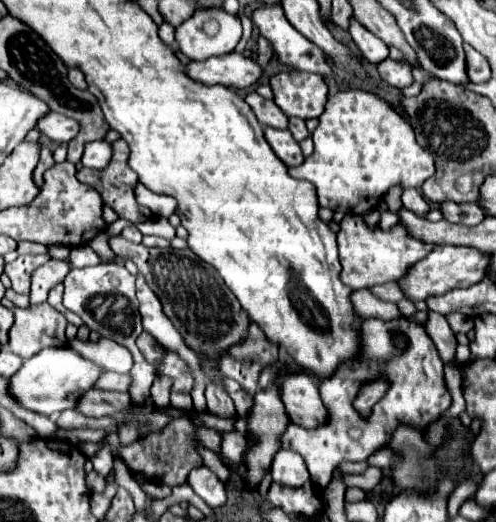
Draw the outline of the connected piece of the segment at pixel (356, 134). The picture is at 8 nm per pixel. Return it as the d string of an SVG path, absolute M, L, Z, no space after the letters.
M343 91L329 97L325 113L319 117L319 125L311 135L315 143L311 157L307 157L299 167L289 169L289 175L315 185L319 207L329 207L331 211L343 211L353 215L365 215L377 209L381 197L387 193L391 185L401 183L403 187L419 189L423 181L433 175L433 157L421 145L417 145L413 135L415 133L411 125L383 99L365 91Z

